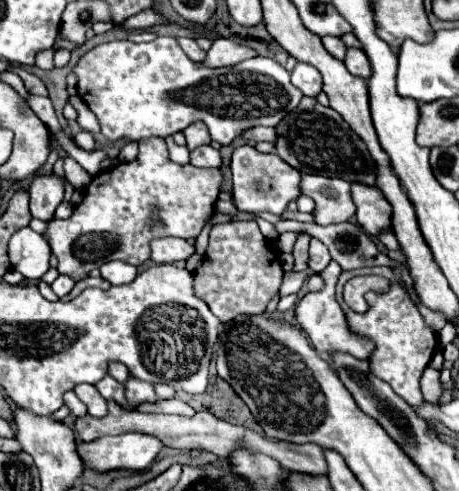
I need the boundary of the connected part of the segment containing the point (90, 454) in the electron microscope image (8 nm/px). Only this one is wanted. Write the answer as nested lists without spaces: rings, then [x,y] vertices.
[[[142,434],[102,436],[88,444],[78,444],[76,450],[82,462],[94,472],[110,470],[144,470],[160,452],[162,442]]]

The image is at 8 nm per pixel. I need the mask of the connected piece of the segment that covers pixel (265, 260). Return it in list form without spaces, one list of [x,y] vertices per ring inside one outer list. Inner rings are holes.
[[[254,220],[216,224],[210,230],[206,260],[194,272],[194,294],[200,300],[206,300],[212,314],[226,324],[238,314],[264,314],[270,298],[282,284],[282,274],[284,272],[280,268],[280,254],[262,236]]]

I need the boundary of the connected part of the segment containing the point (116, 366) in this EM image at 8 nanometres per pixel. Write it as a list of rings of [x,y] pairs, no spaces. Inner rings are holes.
[[[110,362],[108,364],[108,374],[114,376],[114,378],[118,378],[118,382],[124,384],[126,376],[128,376],[128,368],[124,364],[120,364],[120,362]]]

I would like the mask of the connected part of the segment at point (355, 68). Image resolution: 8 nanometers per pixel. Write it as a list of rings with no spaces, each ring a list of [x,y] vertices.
[[[348,48],[348,54],[346,54],[346,60],[344,60],[346,68],[350,74],[354,76],[360,76],[360,78],[370,78],[372,74],[372,66],[370,66],[370,60],[364,56],[362,50],[356,50],[356,48]]]

